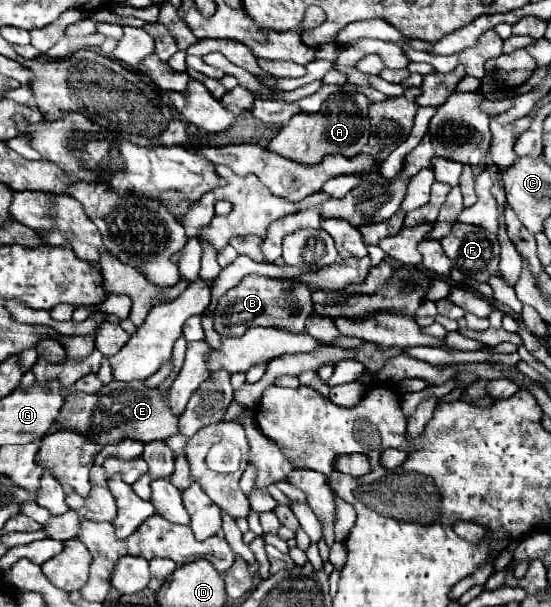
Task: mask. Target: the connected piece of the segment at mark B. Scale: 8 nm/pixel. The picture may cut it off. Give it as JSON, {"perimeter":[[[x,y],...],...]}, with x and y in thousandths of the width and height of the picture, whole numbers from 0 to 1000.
{"perimeter":[[[466,451],[445,455],[434,471],[416,478],[397,491],[390,507],[390,544],[401,554],[437,554],[448,540],[459,537],[492,537],[506,544],[525,544],[532,550],[554,547],[554,530],[564,521],[564,478],[546,468],[517,468],[506,458],[481,458]]]}

